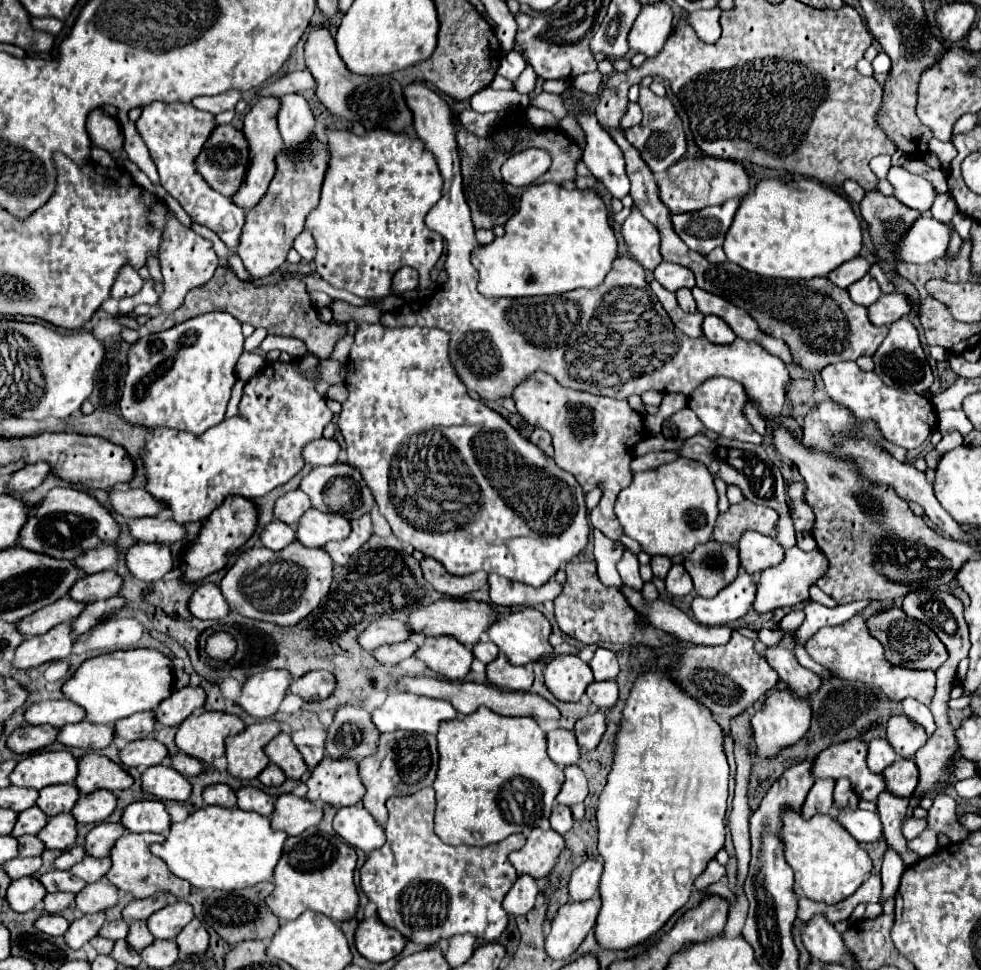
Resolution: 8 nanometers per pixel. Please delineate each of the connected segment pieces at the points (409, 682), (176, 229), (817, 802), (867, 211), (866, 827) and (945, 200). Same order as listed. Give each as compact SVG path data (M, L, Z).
M401 678L399 680L399 688L405 688L413 694L421 694L421 696L429 696L429 698L441 698L453 704L453 708L461 714L473 714L479 706L487 706L493 712L501 714L501 716L531 716L535 718L538 724L545 723L545 733L557 728L557 722L561 718L561 712L547 702L543 696L539 694L531 694L531 692L511 692L511 690L501 690L497 686L491 684L475 684L475 682L449 682L449 680L439 680L439 678Z
M167 212L167 216L165 216L165 230L163 230L161 246L159 246L159 262L161 262L161 272L163 272L163 280L165 280L165 292L159 298L163 312L177 310L183 304L185 294L191 288L197 288L197 286L209 282L215 268L219 266L219 258L213 252L211 242L207 238L195 234L191 228L183 226L173 212Z
M817 780L809 790L801 816L811 818L815 814L829 814L833 808L833 786L835 780Z
M873 190L873 192L867 192L865 198L861 200L861 216L869 224L869 234L871 234L875 252L877 252L879 266L883 268L885 276L895 284L895 292L907 294L919 306L919 294L909 280L903 280L903 276L897 274L897 262L901 262L899 240L903 240L903 236L909 232L911 224L921 216L921 212L915 212L913 208L907 208L905 204L899 204L899 200L895 200L893 196L883 196L881 192Z
M843 808L837 812L837 822L847 828L847 832L857 840L857 842L879 842L883 840L883 824L877 814L867 812L867 810L851 810Z
M939 194L931 206L931 214L935 220L939 222L951 222L953 216L957 214L957 208L955 208L955 200L951 194Z

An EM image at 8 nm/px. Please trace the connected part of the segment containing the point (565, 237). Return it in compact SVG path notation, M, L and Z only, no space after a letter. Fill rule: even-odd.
M557 184L529 186L519 210L507 220L505 236L495 238L491 244L481 244L471 252L471 264L479 272L479 292L489 298L521 298L541 294L563 294L575 288L595 288L603 282L609 260L617 258L617 238L608 222L605 202L593 190L565 190Z

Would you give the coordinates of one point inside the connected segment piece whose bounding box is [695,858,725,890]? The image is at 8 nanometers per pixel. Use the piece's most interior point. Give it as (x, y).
(714, 871)

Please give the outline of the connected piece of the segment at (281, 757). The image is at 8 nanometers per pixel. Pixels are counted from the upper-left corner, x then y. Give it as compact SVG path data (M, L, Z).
M281 732L279 736L275 736L267 746L265 746L265 754L269 756L271 762L275 762L287 778L291 780L301 780L301 776L307 770L307 764L303 760L303 756L299 754L299 750L295 748L295 744L291 742L289 734Z

